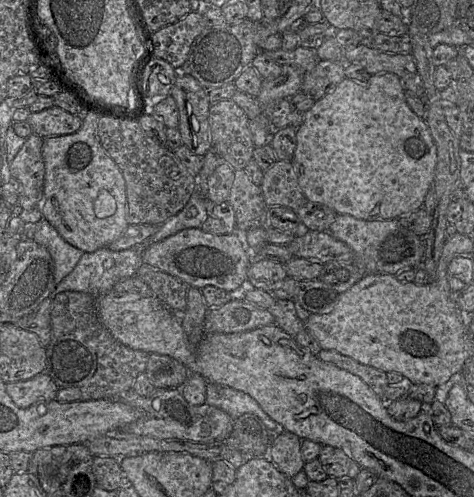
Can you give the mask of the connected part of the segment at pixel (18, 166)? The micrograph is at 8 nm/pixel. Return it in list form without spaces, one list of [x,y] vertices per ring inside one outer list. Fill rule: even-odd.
[[[30,135],[9,166],[12,178],[20,183],[18,205],[11,208],[14,215],[18,215],[25,224],[36,224],[43,218],[41,212],[45,174],[43,141],[40,136]]]

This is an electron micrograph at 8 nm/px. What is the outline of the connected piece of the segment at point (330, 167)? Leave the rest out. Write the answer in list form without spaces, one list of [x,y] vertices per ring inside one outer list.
[[[394,73],[373,74],[366,81],[356,81],[345,77],[332,91],[315,101],[305,113],[304,120],[296,132],[297,147],[293,162],[297,166],[300,188],[307,200],[323,204],[337,214],[348,214],[363,220],[398,220],[400,216],[423,207],[425,196],[434,180],[437,150],[427,123],[418,117],[407,104],[402,79]]]

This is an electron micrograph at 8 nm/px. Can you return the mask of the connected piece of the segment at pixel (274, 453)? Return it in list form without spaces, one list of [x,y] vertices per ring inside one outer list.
[[[289,431],[278,434],[269,448],[268,458],[287,477],[292,478],[304,469],[301,452],[302,440]]]

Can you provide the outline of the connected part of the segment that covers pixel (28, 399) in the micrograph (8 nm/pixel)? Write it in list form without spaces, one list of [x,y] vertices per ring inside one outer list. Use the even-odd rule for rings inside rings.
[[[44,371],[34,377],[6,383],[6,391],[20,408],[27,408],[41,398],[56,399],[59,388]]]

